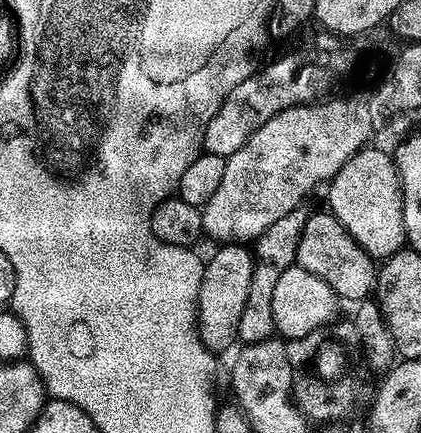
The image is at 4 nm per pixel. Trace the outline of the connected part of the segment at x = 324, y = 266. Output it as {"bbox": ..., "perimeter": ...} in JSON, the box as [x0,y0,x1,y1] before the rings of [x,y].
{"bbox":[295,210,378,301],"perimeter":[[[327,210],[309,214],[306,225],[302,229],[302,237],[298,241],[298,253],[295,266],[306,269],[306,273],[314,273],[341,300],[359,301],[373,294],[378,283],[378,263],[371,255],[350,237],[350,233]]]}

